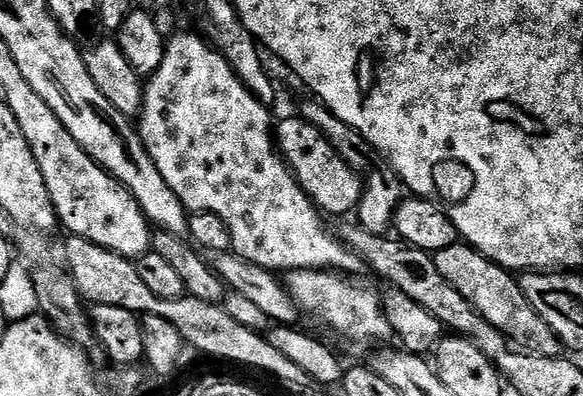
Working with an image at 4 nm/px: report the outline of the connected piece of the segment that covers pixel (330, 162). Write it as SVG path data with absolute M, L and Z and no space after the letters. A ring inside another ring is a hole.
M301 114L286 116L279 124L277 121L273 133L278 146L278 153L282 155L282 159L290 168L290 173L296 177L298 185L305 190L308 198L318 207L319 212L327 217L342 216L338 218L349 217L346 216L349 212L350 215L357 213L358 203L362 197L362 176L352 166L348 166L348 162L344 162L344 158L340 158L340 154L336 154L332 142L328 142L326 135L316 126L312 126L312 122L308 122Z

